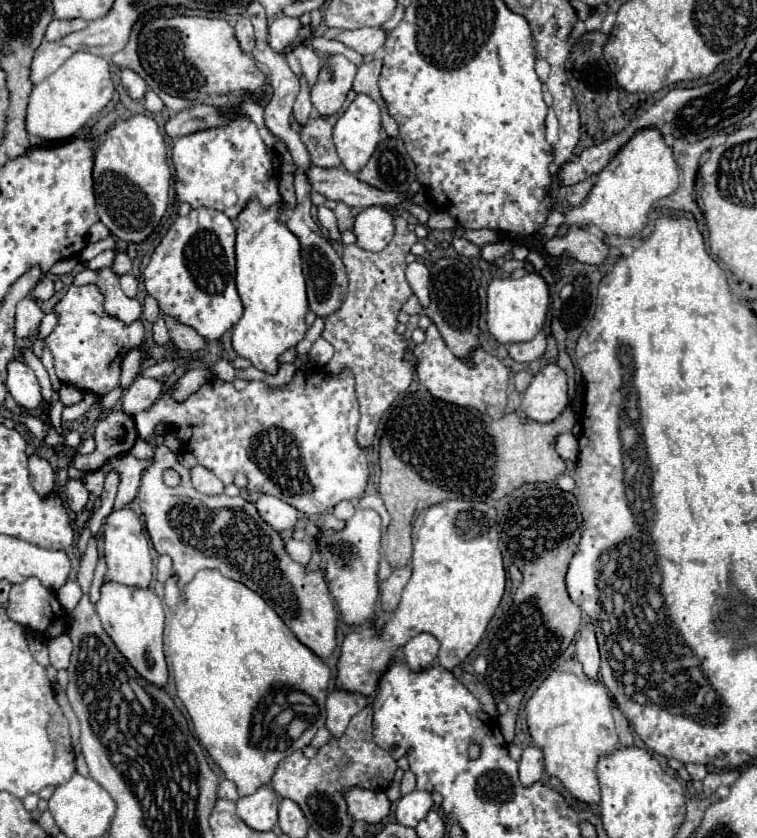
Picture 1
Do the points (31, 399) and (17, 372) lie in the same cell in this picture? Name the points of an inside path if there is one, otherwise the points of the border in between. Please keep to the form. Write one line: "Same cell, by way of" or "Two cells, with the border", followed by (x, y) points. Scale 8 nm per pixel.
Same cell, by way of (19, 389)

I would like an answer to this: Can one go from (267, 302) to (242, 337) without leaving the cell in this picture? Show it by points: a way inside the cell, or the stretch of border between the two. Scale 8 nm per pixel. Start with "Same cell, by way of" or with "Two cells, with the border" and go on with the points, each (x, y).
Same cell, by way of (267, 314), (241, 333)

